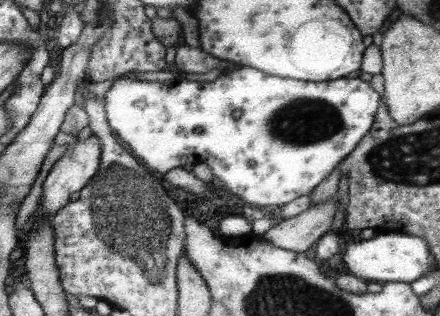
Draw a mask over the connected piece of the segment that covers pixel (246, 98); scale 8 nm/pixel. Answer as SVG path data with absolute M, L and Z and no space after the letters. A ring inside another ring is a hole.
M242 66L242 71L222 73L212 82L193 81L186 78L179 79L174 83L170 81L143 82L142 80L133 80L132 72L126 72L113 81L112 87L105 93L103 98L105 99L109 127L117 131L122 143L126 143L130 151L133 151L134 155L141 159L142 163L145 163L151 170L166 175L169 171L178 167L184 168L184 165L188 165L188 163L190 165L206 163L212 169L213 177L218 177L226 185L227 191L230 193L228 197L242 197L250 205L262 205L262 207L276 205L279 208L289 201L311 194L321 182L324 182L337 169L338 163L343 161L344 157L348 157L353 153L354 149L360 145L361 139L369 134L369 131L373 128L377 111L382 104L382 97L370 86L370 82L359 77L340 78L332 81L321 81L320 83L313 81L302 83L302 80L268 75L263 71L258 71L258 68L248 66ZM234 111L242 111L239 119L234 118Z

